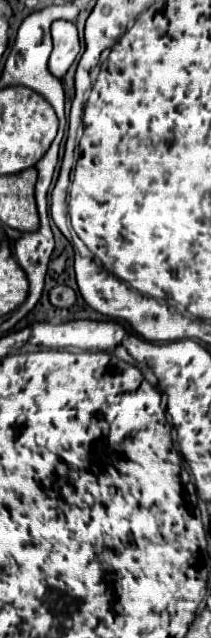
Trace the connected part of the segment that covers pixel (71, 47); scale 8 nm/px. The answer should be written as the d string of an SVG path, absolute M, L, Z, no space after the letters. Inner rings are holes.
M57 19L57 21L53 21L51 35L53 35L53 51L49 57L49 71L61 79L65 75L65 71L73 65L75 57L79 55L77 27L75 27L75 23Z

